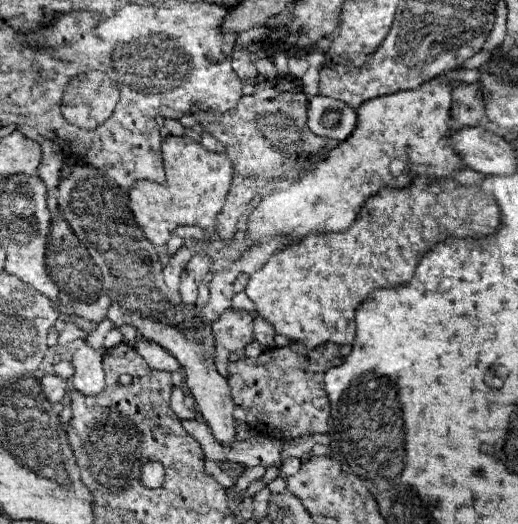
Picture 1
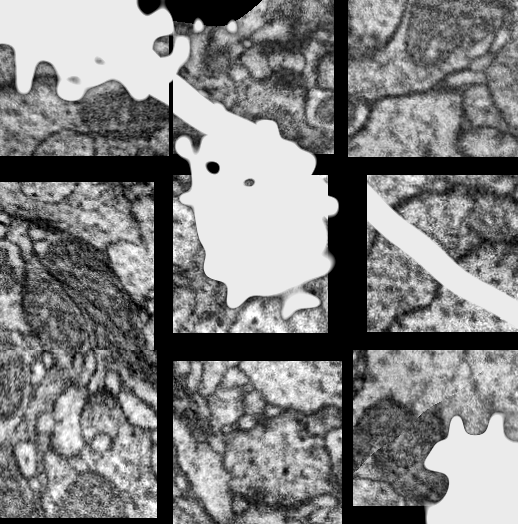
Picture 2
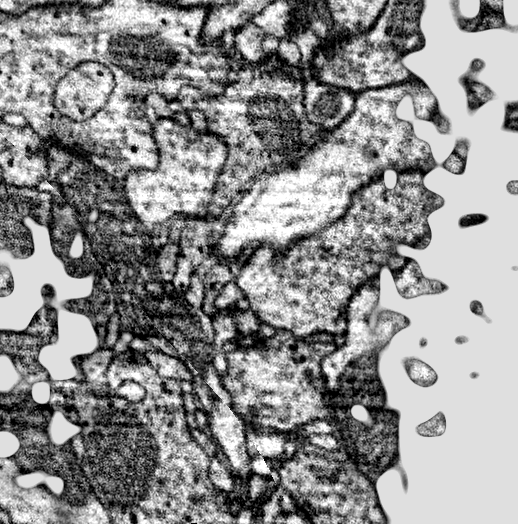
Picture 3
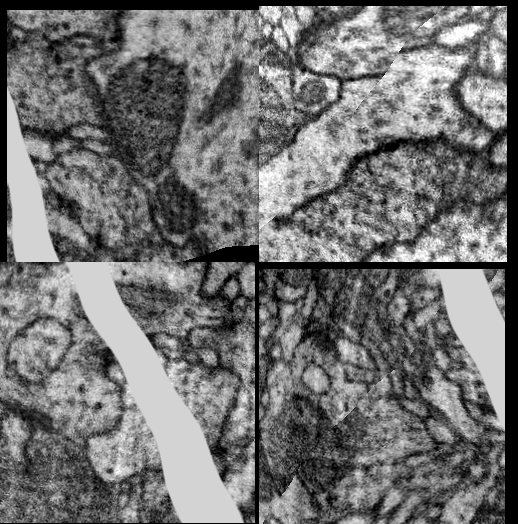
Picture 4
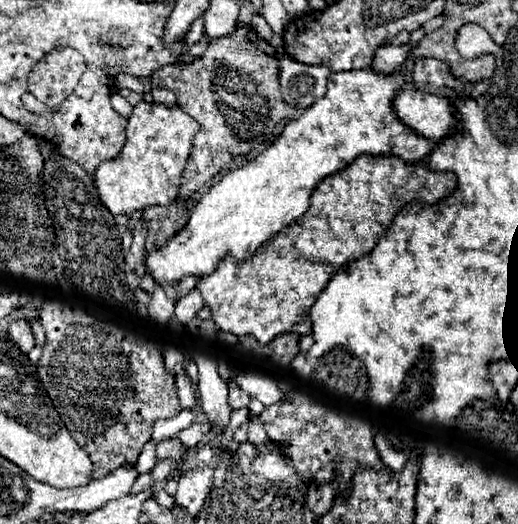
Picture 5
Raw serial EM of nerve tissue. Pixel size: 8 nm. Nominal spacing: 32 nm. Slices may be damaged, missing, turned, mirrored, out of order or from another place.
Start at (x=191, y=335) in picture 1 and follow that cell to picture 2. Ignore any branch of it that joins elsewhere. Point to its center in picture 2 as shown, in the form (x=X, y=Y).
(x=80, y=266)

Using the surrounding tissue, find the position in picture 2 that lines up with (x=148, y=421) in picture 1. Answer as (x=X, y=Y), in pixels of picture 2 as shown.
(x=125, y=486)

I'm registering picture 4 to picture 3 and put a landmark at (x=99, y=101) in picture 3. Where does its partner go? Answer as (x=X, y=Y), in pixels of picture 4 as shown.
(x=53, y=361)

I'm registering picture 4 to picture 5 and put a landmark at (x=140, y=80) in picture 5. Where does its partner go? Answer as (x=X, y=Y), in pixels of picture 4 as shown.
(x=180, y=339)

